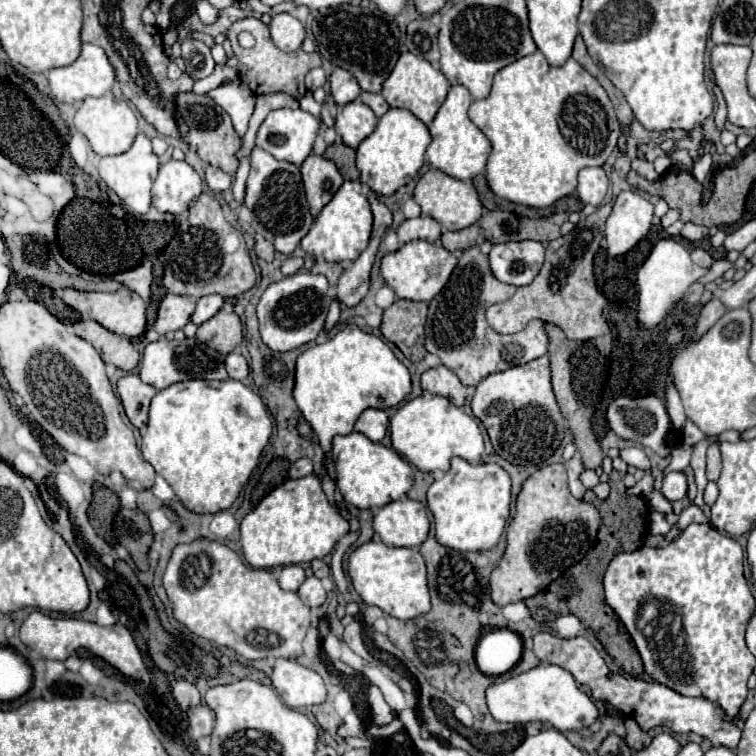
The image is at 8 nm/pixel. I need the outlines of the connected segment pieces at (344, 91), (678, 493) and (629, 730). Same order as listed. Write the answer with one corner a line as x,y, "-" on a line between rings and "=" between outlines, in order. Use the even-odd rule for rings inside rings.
334,68
332,70
332,74
330,74
330,88
332,88
332,98
340,106
356,100
358,94
362,92
360,86
356,84
356,78
344,68
=
670,472
670,474
666,474
664,484
662,484
662,494
668,500
680,500
680,498
684,498
686,490
688,490
688,484
686,484
686,476
682,472
=
626,718
626,720
624,720
624,726
626,726
626,744
628,744
632,750
646,748
646,746
652,742
652,734
640,730
640,726
638,726
632,718

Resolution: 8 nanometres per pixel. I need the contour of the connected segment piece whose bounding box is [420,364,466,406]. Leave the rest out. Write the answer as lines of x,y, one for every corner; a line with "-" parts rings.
442,364
426,370
420,380
422,380
422,388
426,392
446,396
456,406
462,406
466,400
466,386
458,380
458,376
452,370
448,370

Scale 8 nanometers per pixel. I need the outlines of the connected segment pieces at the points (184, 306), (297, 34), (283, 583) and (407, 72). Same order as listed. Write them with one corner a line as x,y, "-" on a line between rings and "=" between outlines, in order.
166,294
158,306
158,318
154,322
154,330
158,334
168,334
184,328
188,324
190,314
194,312
196,300
192,296
176,296
=
288,12
274,14
268,28
270,28
274,44
284,52
298,50
302,46
304,36
306,36
306,30
304,30
302,22
=
290,564
290,566
284,566
280,576
278,576
278,584
282,590
288,590
288,592
296,592
300,588
300,584
306,580
306,572
302,566
298,564
=
402,52
394,70
390,72
388,80
382,86
382,96
392,108
406,108
428,126
434,120
438,108
442,106
442,102
448,94
448,88
450,88
450,84
446,80
446,76
440,70
436,70
430,62
426,62
424,58
418,58
410,52

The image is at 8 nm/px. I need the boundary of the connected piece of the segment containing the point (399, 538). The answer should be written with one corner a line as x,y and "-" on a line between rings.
400,498
384,504
374,514
374,532
386,546
420,546
430,530
426,506
422,502

